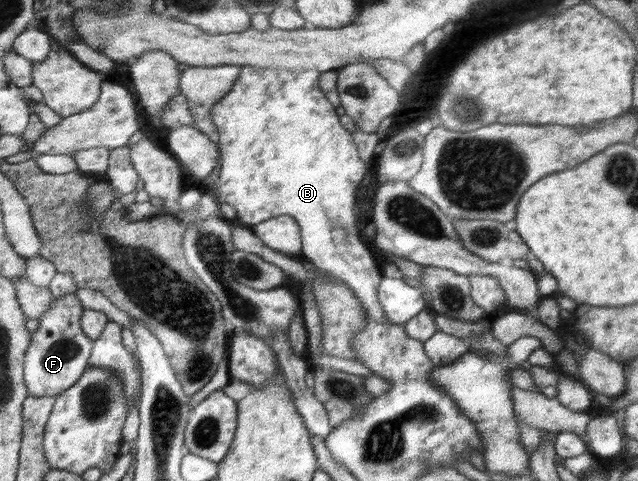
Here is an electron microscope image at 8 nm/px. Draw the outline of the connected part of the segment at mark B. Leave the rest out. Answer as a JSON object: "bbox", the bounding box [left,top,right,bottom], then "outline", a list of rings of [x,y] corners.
{"bbox":[211,65,397,327],"outline":[[[242,65],[240,69],[232,90],[211,107],[211,120],[219,132],[221,152],[218,183],[215,184],[219,204],[232,205],[237,211],[236,217],[247,227],[274,217],[293,217],[300,226],[300,255],[318,269],[341,278],[367,307],[373,321],[393,327],[397,323],[387,318],[377,296],[383,273],[369,250],[368,237],[357,228],[358,221],[353,214],[357,201],[355,189],[361,183],[367,166],[359,158],[352,132],[341,125],[341,118],[335,112],[336,106],[327,100],[320,89],[322,73],[317,68],[291,72],[277,66]]]}

